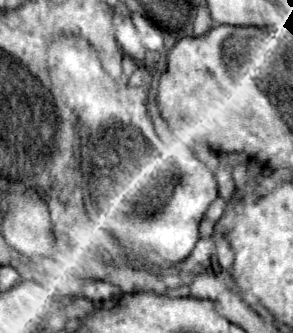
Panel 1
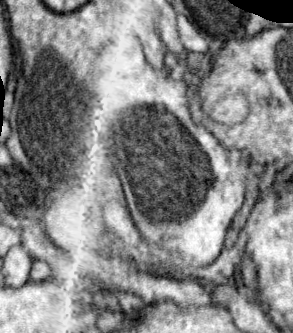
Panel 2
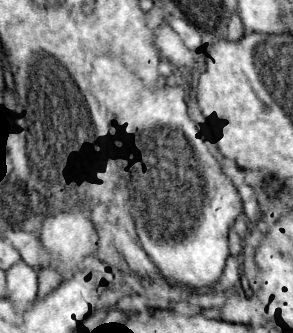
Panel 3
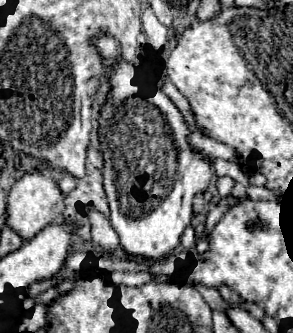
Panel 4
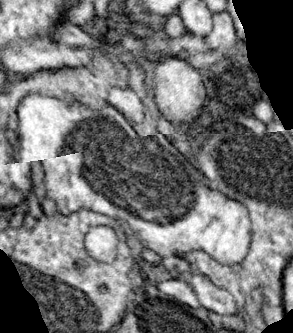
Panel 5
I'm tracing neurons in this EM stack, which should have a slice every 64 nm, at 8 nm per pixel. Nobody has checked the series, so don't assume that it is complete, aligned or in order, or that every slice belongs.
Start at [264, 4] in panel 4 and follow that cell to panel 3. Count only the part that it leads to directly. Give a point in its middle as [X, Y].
[262, 11]

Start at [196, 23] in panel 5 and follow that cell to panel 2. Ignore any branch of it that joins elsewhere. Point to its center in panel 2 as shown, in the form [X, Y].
[16, 266]

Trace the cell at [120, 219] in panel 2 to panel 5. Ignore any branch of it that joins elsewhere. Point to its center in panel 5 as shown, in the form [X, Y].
[124, 100]

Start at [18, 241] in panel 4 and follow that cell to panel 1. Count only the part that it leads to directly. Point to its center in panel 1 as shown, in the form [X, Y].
[9, 277]

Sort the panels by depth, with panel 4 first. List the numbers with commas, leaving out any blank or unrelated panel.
4, 3, 1, 2, 5

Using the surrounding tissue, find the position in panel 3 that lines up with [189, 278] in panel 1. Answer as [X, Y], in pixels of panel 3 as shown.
[222, 299]

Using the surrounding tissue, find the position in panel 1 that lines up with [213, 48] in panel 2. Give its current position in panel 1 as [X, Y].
[167, 47]

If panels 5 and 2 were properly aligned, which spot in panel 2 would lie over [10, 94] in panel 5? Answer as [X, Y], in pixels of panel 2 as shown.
[218, 271]

